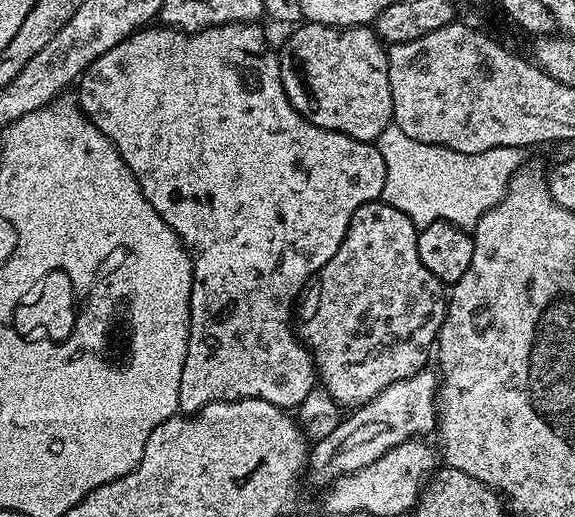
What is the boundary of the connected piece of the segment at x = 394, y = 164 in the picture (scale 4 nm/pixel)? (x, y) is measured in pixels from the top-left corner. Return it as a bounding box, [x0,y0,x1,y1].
[375,124,526,227]

